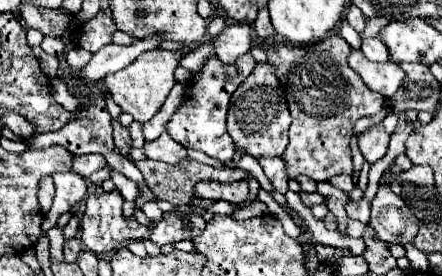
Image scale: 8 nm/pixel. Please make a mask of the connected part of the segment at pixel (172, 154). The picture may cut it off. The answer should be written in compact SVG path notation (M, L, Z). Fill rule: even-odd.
M162 133L156 141L150 141L144 145L144 153L148 159L154 159L154 161L164 161L164 163L180 163L182 159L188 157L186 149L176 143L168 133Z

